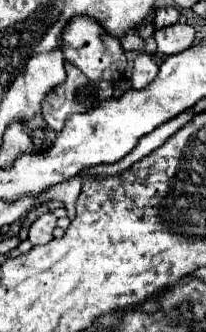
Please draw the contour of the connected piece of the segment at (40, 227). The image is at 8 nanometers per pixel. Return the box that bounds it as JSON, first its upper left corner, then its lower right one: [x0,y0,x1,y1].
[29,211,57,245]

